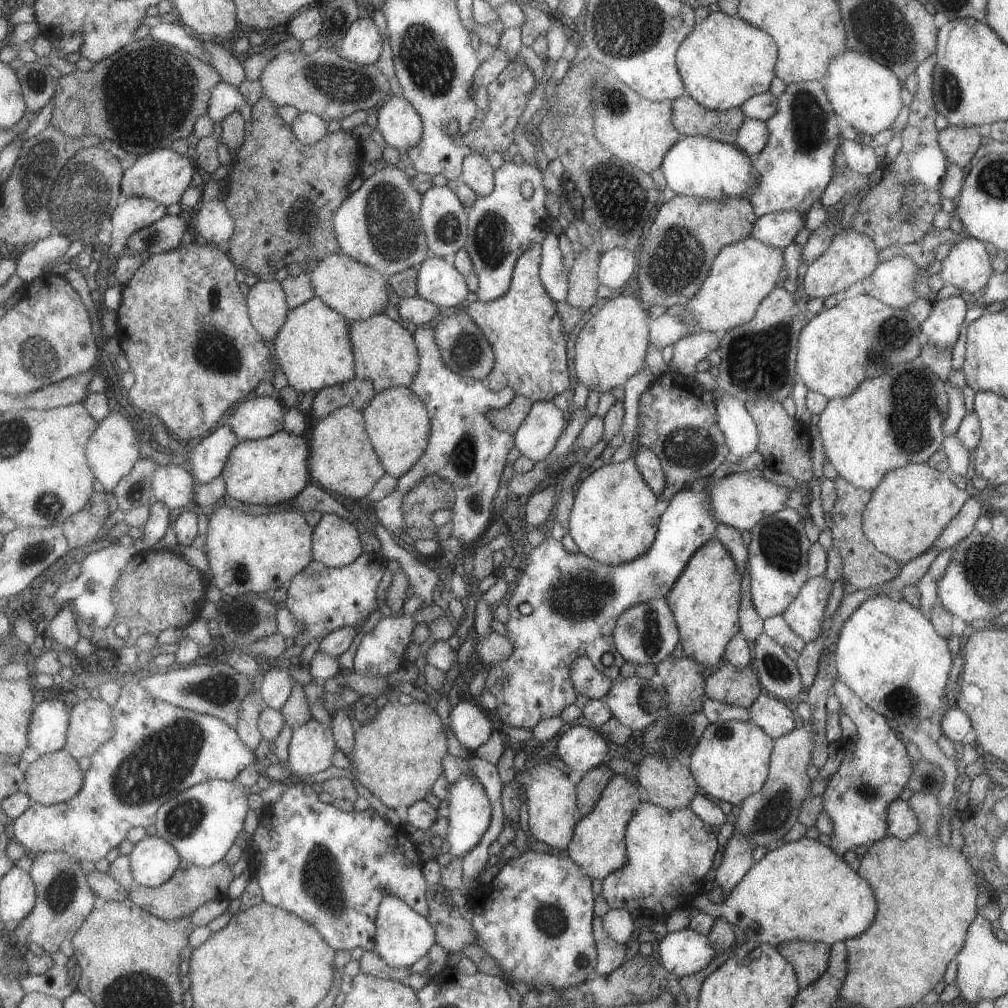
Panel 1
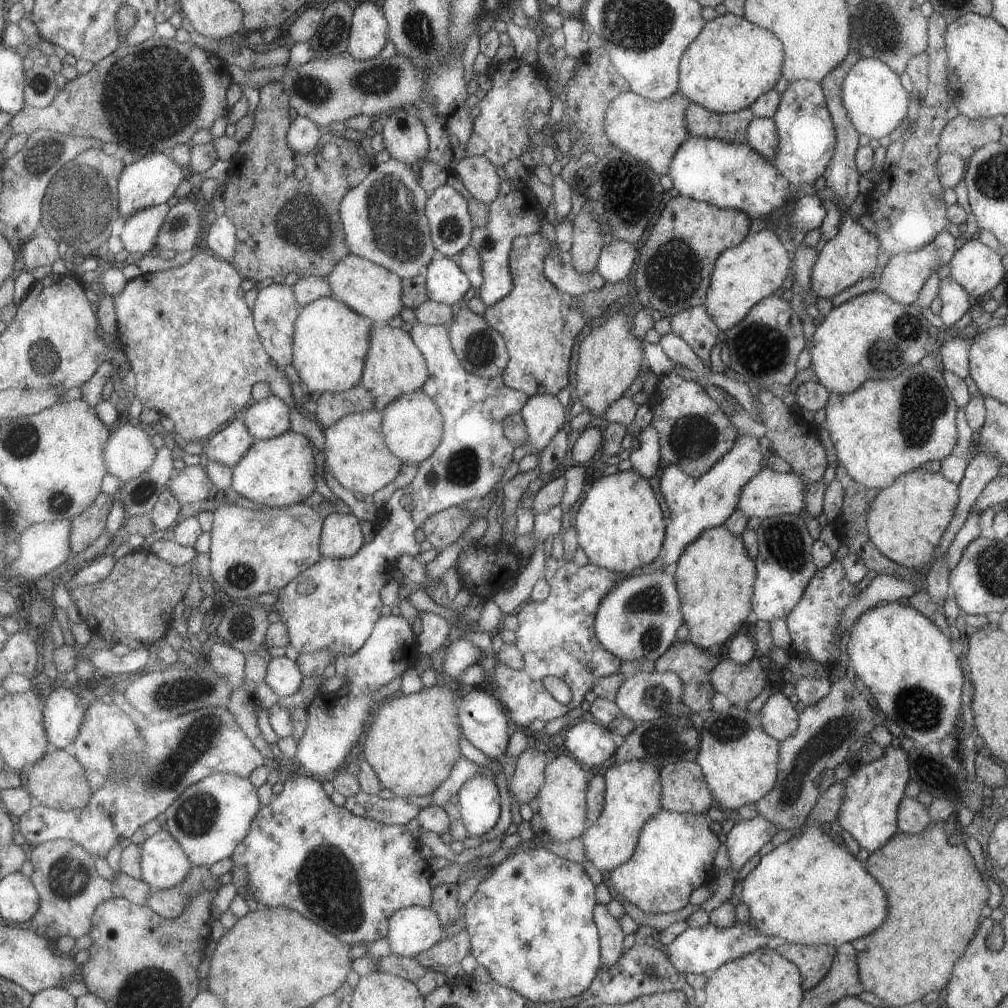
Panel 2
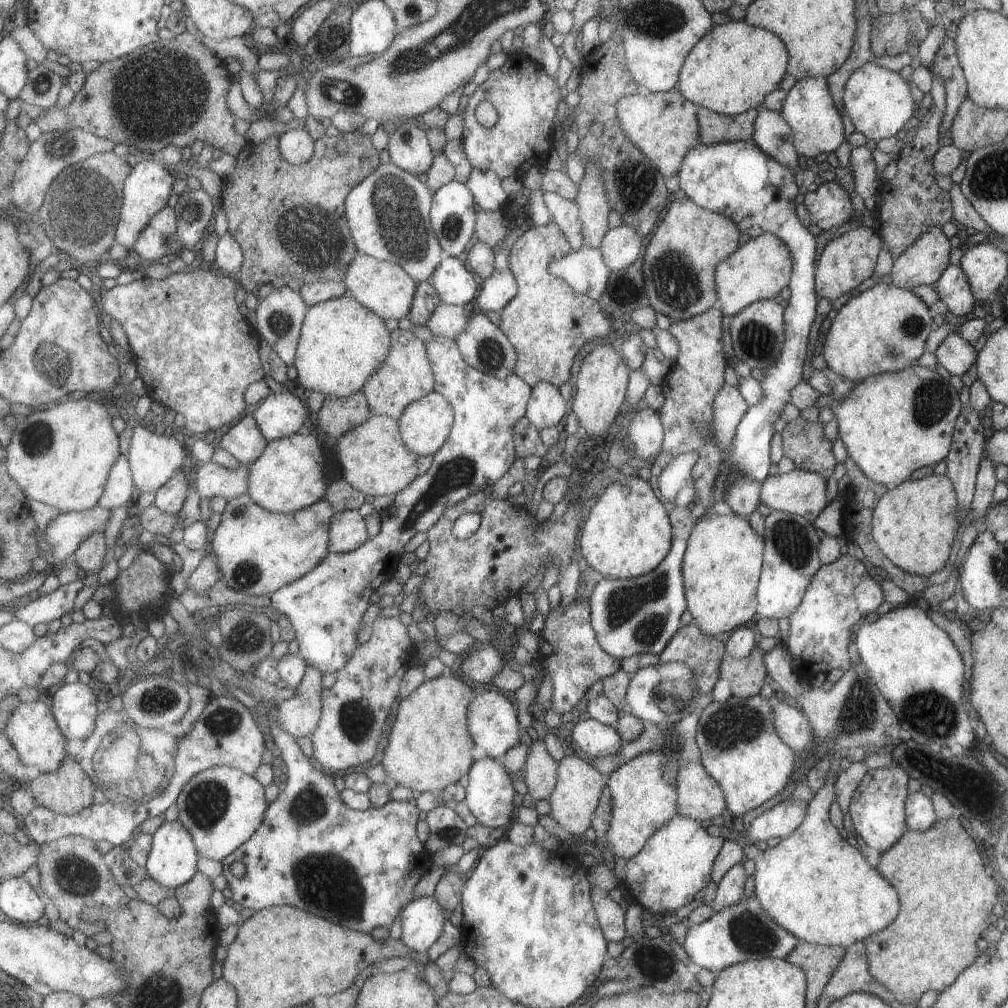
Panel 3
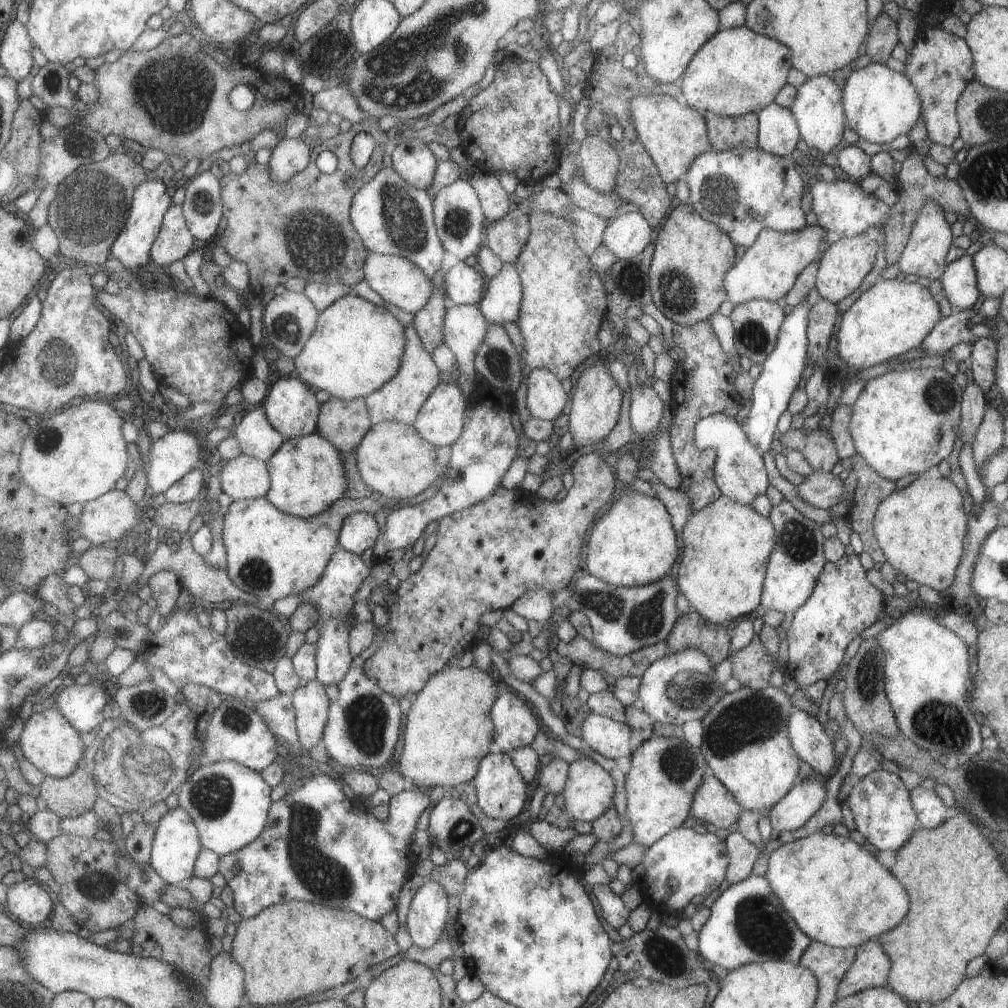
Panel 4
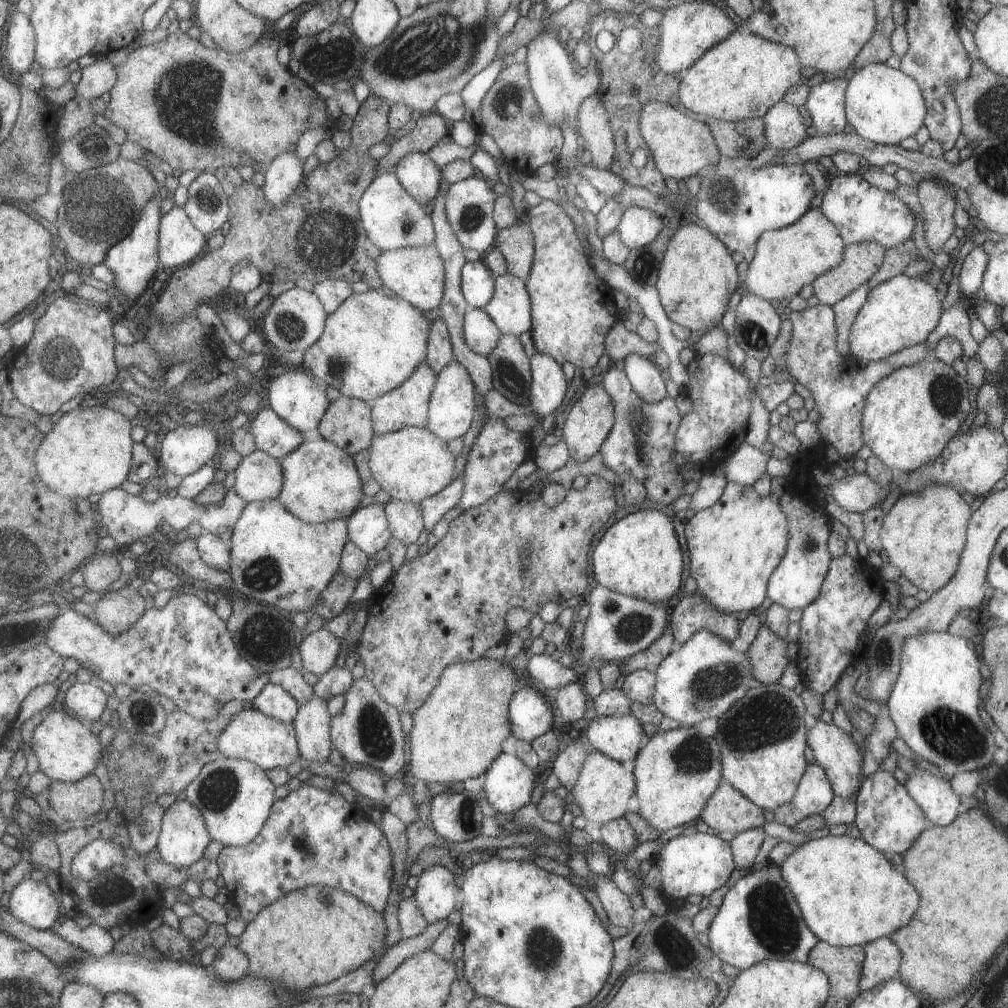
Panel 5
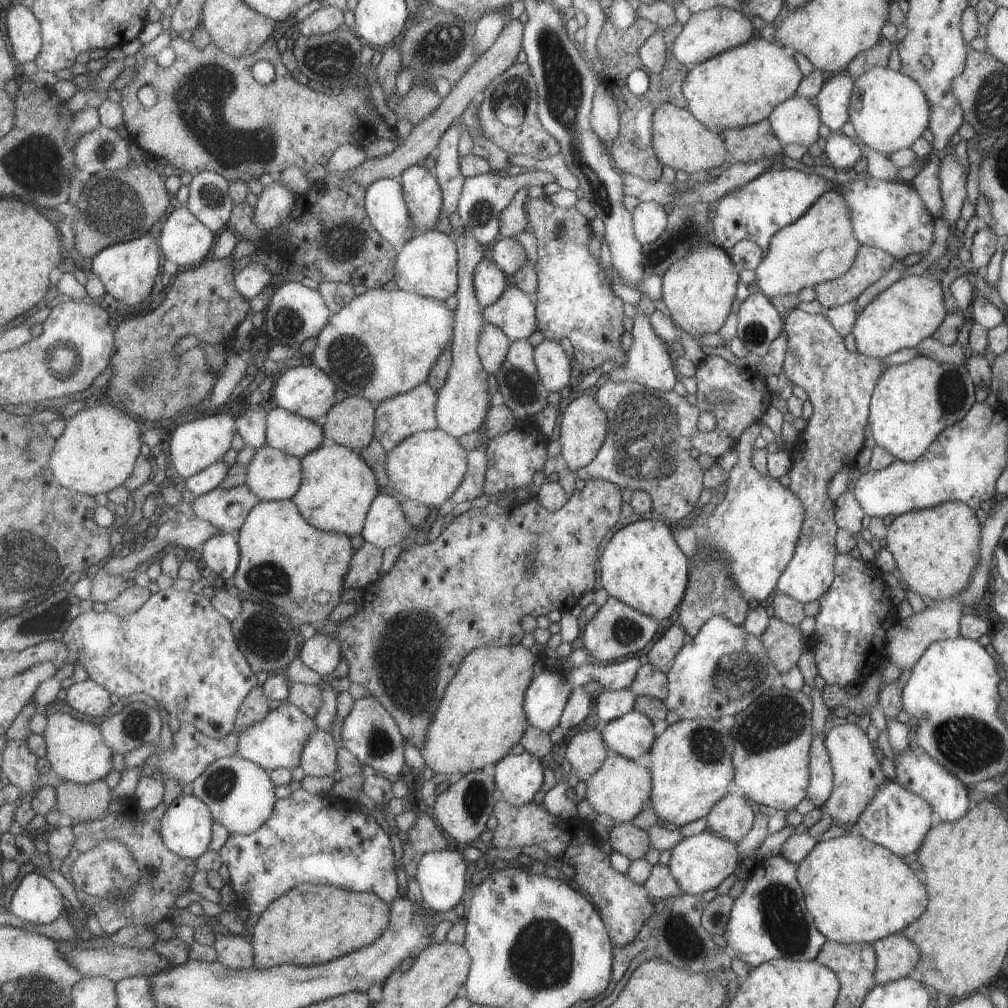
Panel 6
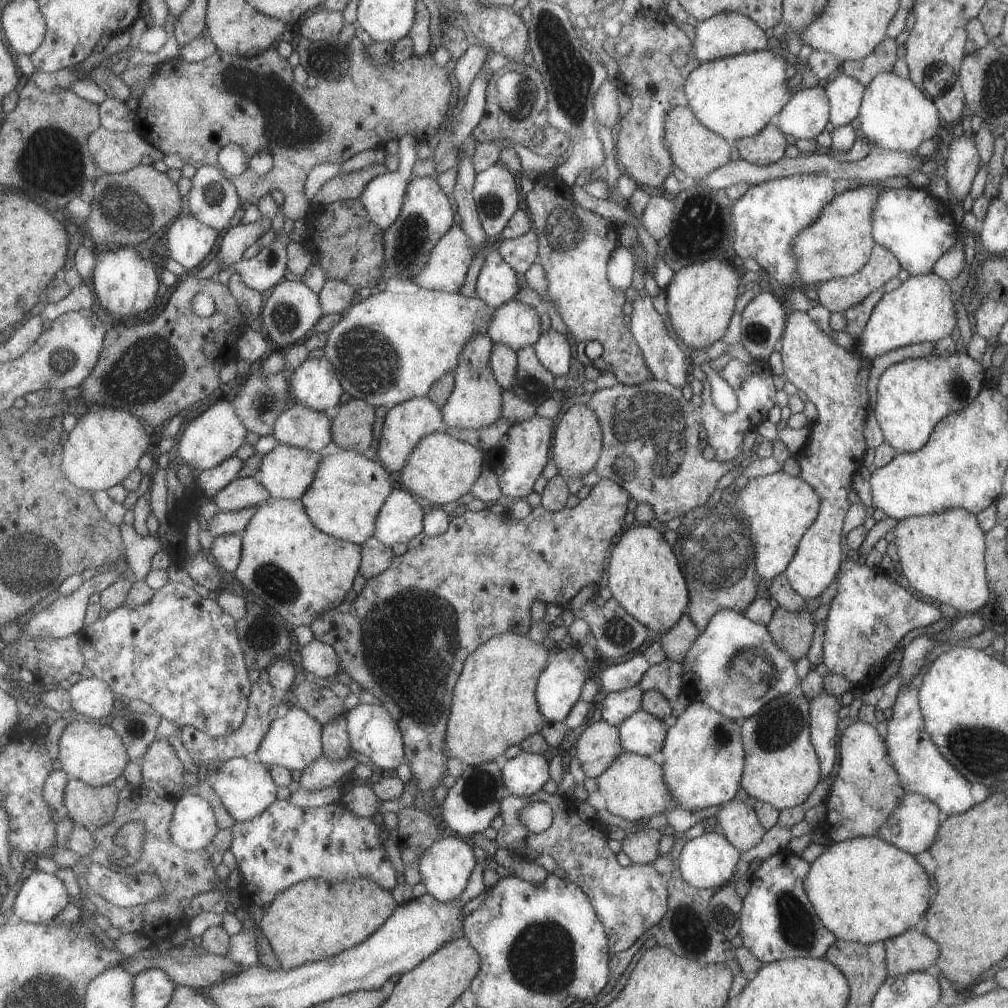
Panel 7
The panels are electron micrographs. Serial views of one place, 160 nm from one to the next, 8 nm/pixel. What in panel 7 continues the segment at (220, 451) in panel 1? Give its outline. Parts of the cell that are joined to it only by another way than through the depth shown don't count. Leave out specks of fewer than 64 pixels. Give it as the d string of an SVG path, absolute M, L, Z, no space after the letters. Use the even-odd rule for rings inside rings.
M294 403L277 419L273 436L279 443L311 449L320 453L324 452L327 444L334 442L331 418L324 411L318 411L299 403Z

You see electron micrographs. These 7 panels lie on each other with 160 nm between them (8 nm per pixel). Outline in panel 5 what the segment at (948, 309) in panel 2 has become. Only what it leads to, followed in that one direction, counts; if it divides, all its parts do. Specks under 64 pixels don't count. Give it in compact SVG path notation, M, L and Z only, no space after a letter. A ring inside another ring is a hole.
M981 246L974 247L965 256L957 276L959 296L967 298L966 296L980 288L988 258L989 254L986 254Z

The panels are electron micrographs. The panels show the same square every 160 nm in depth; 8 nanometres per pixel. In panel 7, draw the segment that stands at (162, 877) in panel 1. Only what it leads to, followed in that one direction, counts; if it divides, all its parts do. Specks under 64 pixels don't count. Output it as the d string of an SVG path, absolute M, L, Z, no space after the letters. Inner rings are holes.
M196 791L178 800L171 834L179 846L188 851L210 848L219 831L218 815L210 800Z

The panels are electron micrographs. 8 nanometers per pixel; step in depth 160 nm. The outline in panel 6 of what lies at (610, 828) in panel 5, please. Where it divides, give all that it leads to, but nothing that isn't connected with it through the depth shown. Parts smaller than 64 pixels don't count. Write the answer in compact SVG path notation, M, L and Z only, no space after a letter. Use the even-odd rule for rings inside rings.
M631 822L618 823L608 830L608 842L612 851L625 855L630 861L643 858L649 850L649 835Z

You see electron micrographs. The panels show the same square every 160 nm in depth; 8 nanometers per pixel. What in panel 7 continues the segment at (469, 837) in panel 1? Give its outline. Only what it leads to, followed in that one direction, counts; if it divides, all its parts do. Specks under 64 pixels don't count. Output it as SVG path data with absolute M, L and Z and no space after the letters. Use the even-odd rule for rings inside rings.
M525 751L507 760L500 773L509 794L518 797L528 797L537 792L550 777L548 761L543 755Z

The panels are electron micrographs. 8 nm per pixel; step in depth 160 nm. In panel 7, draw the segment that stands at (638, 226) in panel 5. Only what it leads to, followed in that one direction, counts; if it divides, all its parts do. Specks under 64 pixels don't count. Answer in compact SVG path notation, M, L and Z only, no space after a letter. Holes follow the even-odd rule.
M653 196L645 205L638 220L641 221L648 234L658 241L665 235L669 225L673 222L674 214L675 205L673 201L661 196Z

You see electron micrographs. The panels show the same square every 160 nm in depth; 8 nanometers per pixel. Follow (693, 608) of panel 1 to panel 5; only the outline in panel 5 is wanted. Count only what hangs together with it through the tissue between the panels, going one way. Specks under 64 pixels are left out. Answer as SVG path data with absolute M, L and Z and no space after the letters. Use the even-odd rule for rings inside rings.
M728 482L715 504L699 509L684 519L684 536L690 556L690 575L696 582L696 591L716 609L733 614L740 610L755 610L763 602L767 581L786 553L788 520L772 494L762 497L752 486Z

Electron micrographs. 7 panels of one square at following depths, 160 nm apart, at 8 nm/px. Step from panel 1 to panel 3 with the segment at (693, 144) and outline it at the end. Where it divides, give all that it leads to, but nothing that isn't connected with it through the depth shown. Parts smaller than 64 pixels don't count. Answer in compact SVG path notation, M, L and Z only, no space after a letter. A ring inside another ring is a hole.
M752 140L704 145L699 143L684 156L676 174L679 188L687 198L705 210L730 218L741 227L743 234L763 232L774 234L789 249L792 271L788 282L790 297L783 313L784 341L777 360L762 372L759 386L762 390L758 403L748 406L737 423L732 451L728 454L728 469L762 481L769 472L769 442L774 433L774 422L783 406L790 402L791 389L803 381L803 362L807 352L807 334L816 314L814 274L817 244L815 237L803 226L795 213L800 196L797 193L794 172L765 154ZM677 455L663 466L658 476L659 494L665 501L681 508L691 504L697 496L690 476L690 462L690 459Z

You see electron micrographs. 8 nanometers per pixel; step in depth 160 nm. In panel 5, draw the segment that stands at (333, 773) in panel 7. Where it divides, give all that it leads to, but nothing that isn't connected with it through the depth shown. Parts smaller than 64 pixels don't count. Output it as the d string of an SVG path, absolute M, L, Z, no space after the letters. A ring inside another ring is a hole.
M315 694L308 703L300 705L293 723L298 734L300 758L307 762L327 762L335 745L326 701Z

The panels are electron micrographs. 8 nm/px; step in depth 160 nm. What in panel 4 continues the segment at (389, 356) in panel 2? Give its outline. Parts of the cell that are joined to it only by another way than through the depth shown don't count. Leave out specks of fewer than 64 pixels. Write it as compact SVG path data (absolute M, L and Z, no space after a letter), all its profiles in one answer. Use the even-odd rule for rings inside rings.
M409 324L403 328L403 337L405 346L403 346L403 356L401 356L397 374L366 398L371 422L374 424L381 421L397 421L412 425L415 417L418 416L419 409L425 404L426 398L441 381L441 373L437 371L431 354L423 348L422 341L413 325Z

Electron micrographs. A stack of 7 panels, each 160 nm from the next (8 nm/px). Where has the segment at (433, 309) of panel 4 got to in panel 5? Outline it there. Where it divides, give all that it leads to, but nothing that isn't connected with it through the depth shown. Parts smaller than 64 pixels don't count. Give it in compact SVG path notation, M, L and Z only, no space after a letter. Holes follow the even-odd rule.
M440 317L430 322L429 344L426 346L425 361L433 374L437 376L438 372L451 360L453 360L453 351L450 336Z

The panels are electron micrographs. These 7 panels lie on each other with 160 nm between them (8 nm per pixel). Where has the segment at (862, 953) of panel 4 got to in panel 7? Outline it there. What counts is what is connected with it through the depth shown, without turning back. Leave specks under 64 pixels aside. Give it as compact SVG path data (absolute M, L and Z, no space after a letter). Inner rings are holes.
M921 928L907 929L903 934L883 941L887 976L934 971L939 947L926 934L917 930Z

